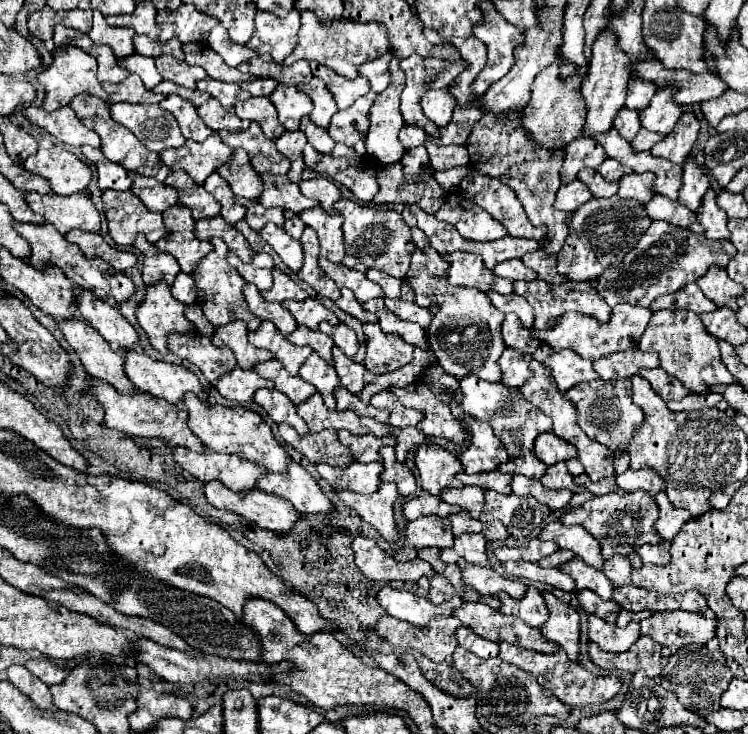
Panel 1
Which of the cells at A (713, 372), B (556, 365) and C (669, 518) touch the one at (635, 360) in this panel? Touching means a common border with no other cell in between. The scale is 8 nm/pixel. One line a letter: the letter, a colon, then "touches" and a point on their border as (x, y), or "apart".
A: touches (651, 351)
B: touches (595, 370)
C: apart

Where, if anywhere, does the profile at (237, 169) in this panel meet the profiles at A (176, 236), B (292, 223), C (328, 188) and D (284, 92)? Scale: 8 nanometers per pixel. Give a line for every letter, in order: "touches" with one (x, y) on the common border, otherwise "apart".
A: apart
B: apart
C: apart
D: apart

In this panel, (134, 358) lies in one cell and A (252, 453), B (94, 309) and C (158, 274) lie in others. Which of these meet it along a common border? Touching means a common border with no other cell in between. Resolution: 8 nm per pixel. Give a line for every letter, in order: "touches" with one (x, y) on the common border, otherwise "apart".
A: touches (190, 392)
B: touches (129, 349)
C: apart

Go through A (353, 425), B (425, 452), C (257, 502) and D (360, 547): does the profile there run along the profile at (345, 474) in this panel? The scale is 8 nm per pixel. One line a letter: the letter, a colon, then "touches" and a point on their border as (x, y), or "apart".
A: apart
B: apart
C: apart
D: apart

